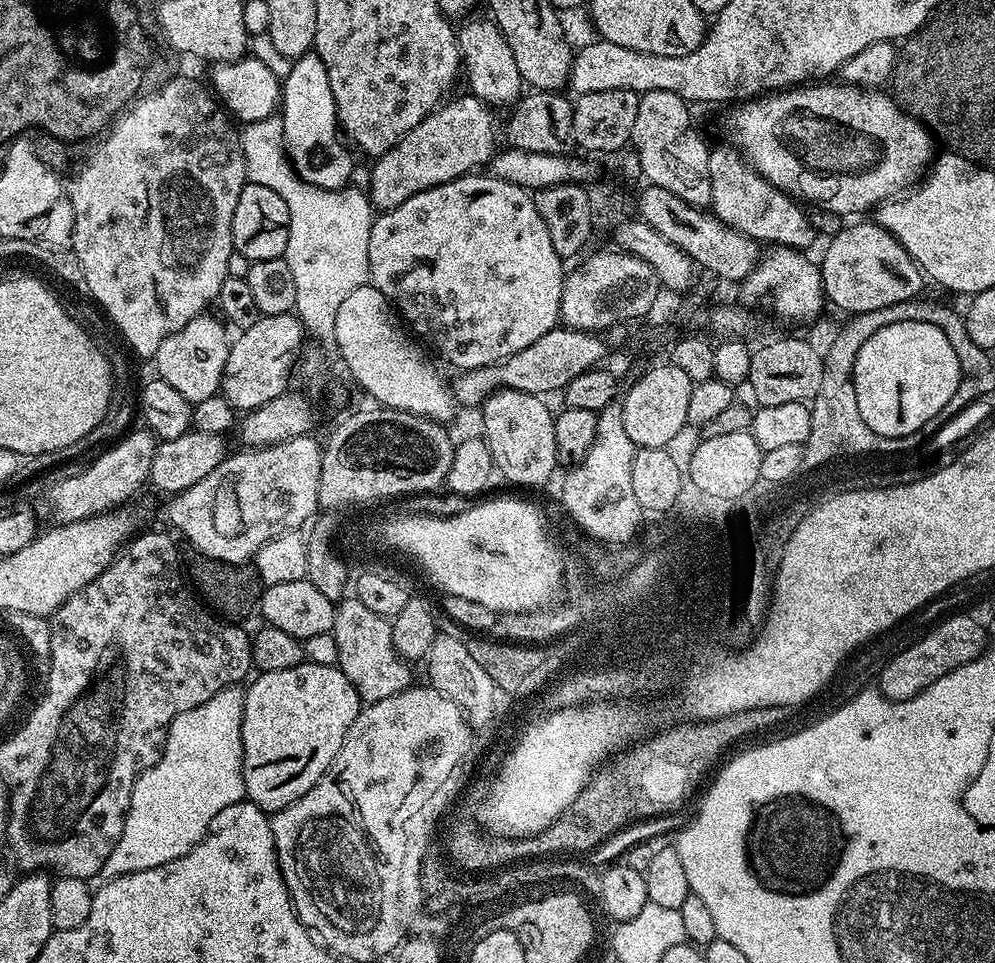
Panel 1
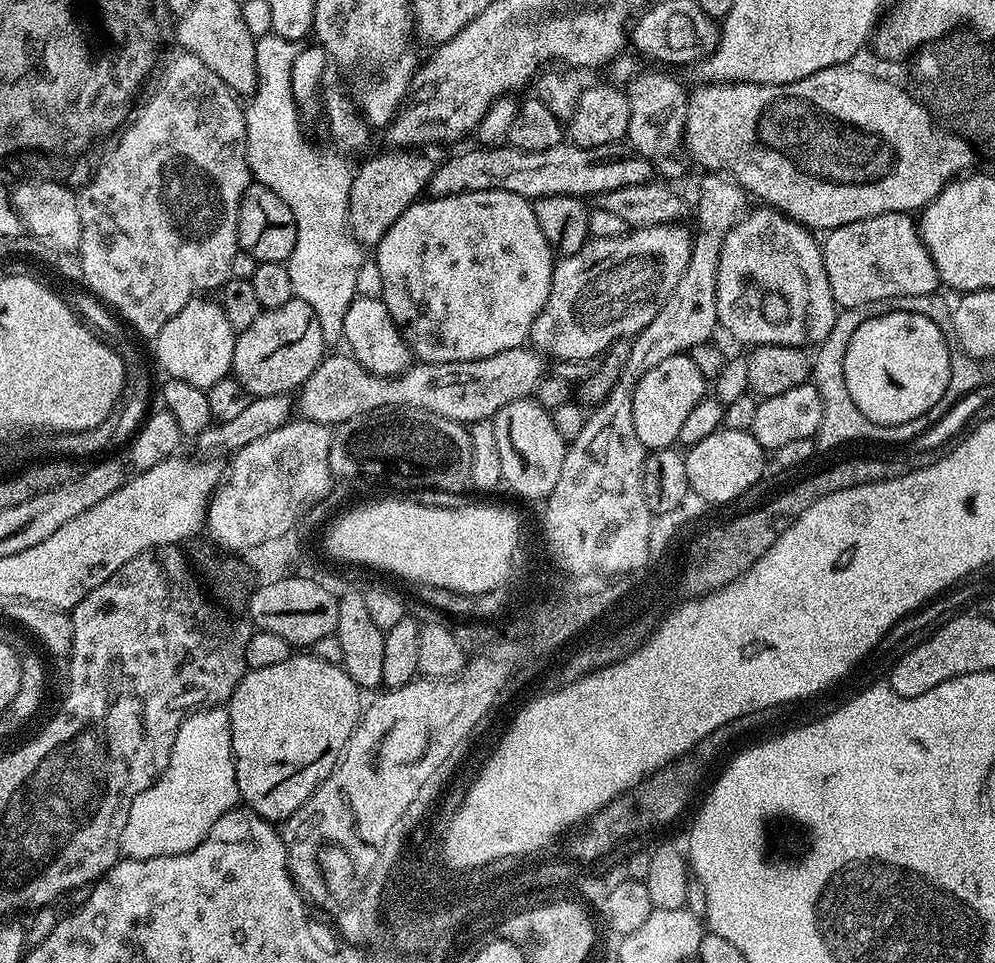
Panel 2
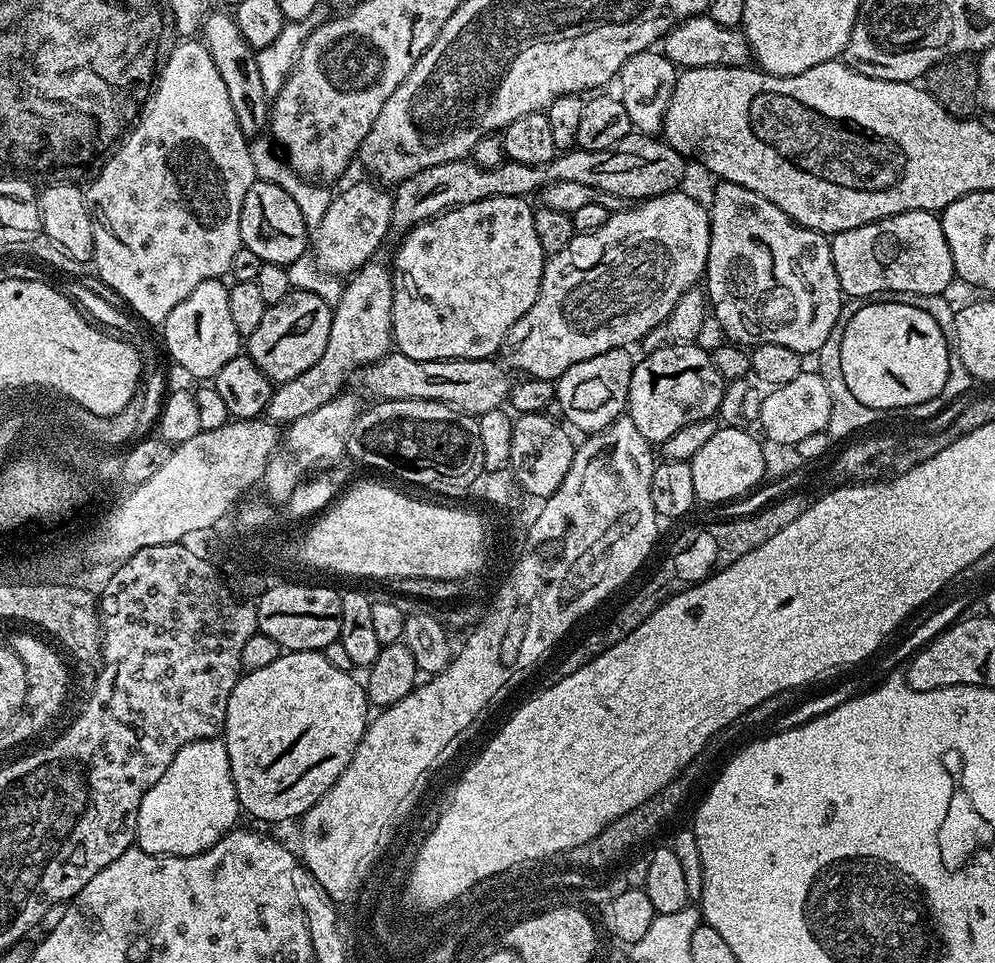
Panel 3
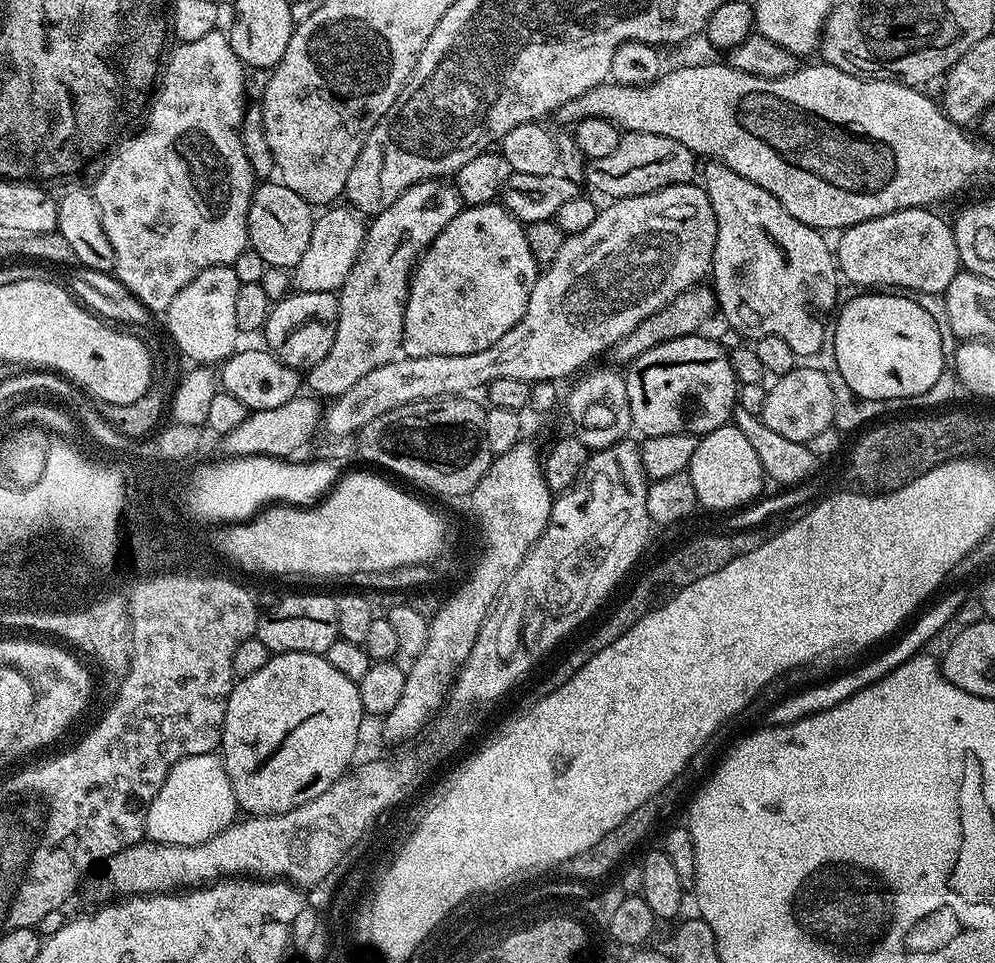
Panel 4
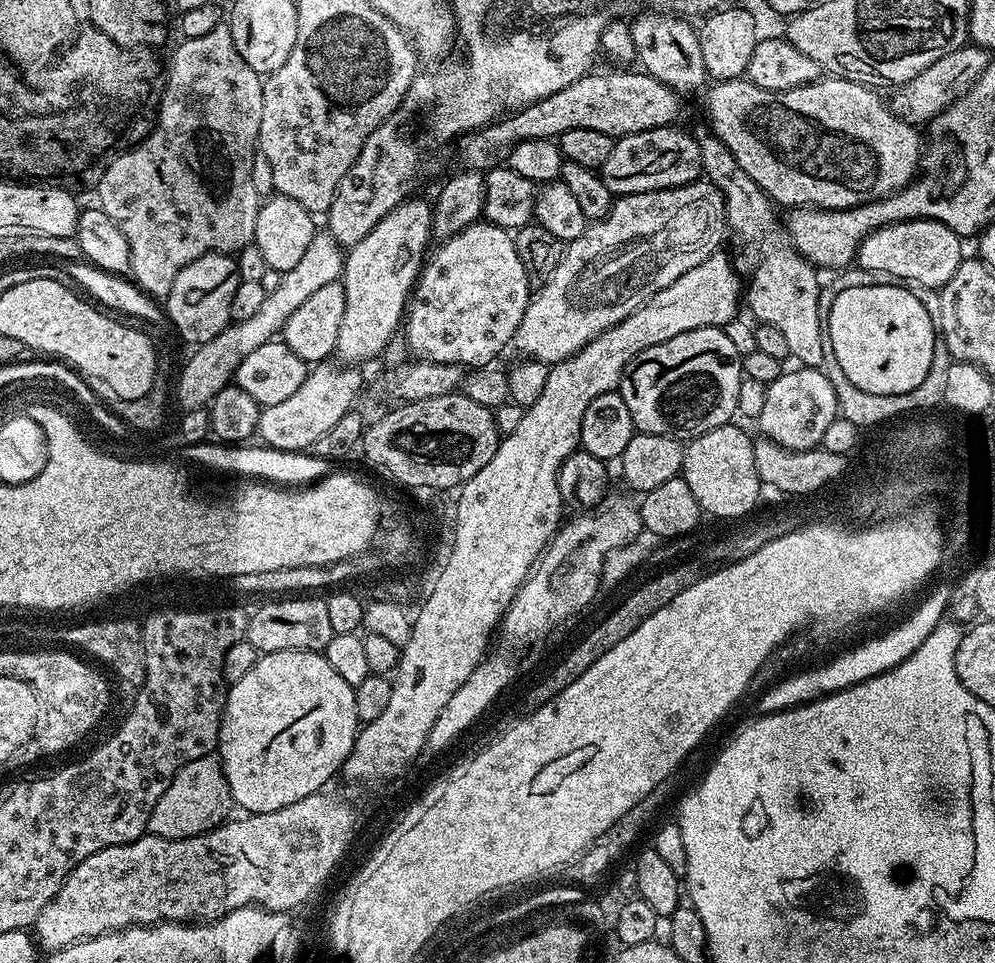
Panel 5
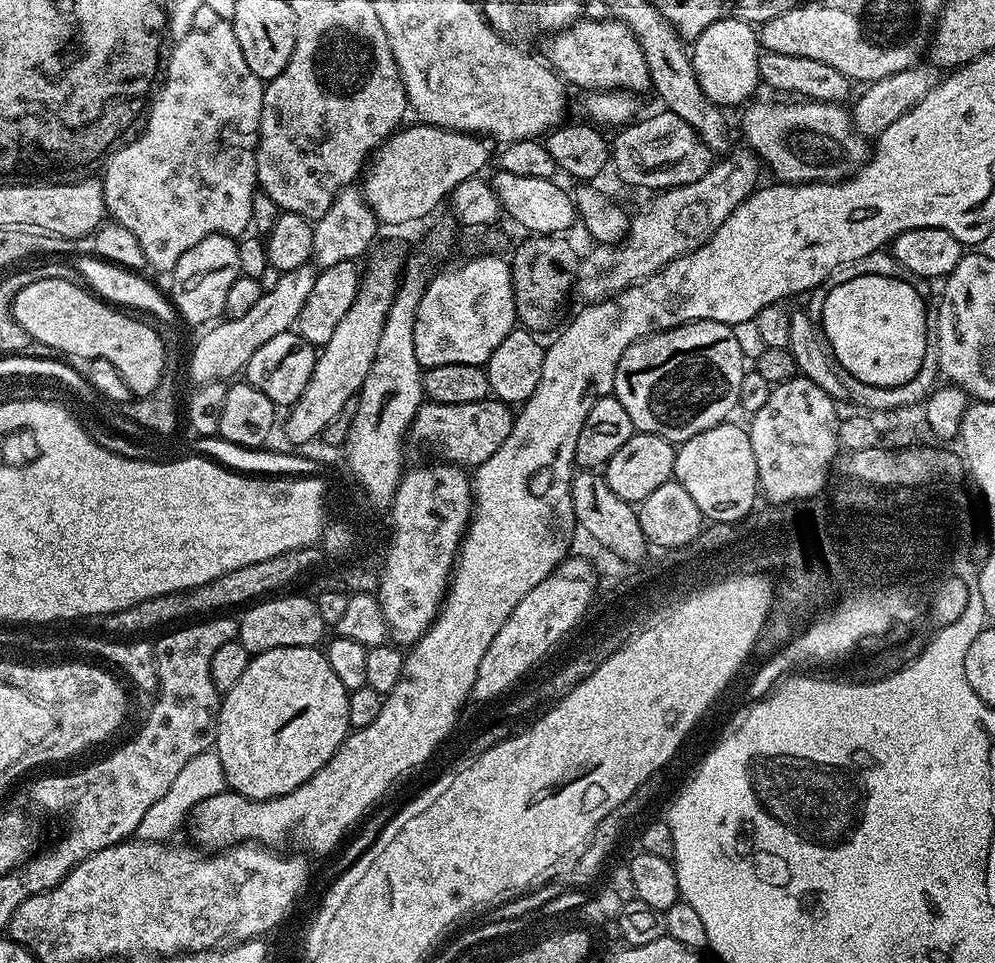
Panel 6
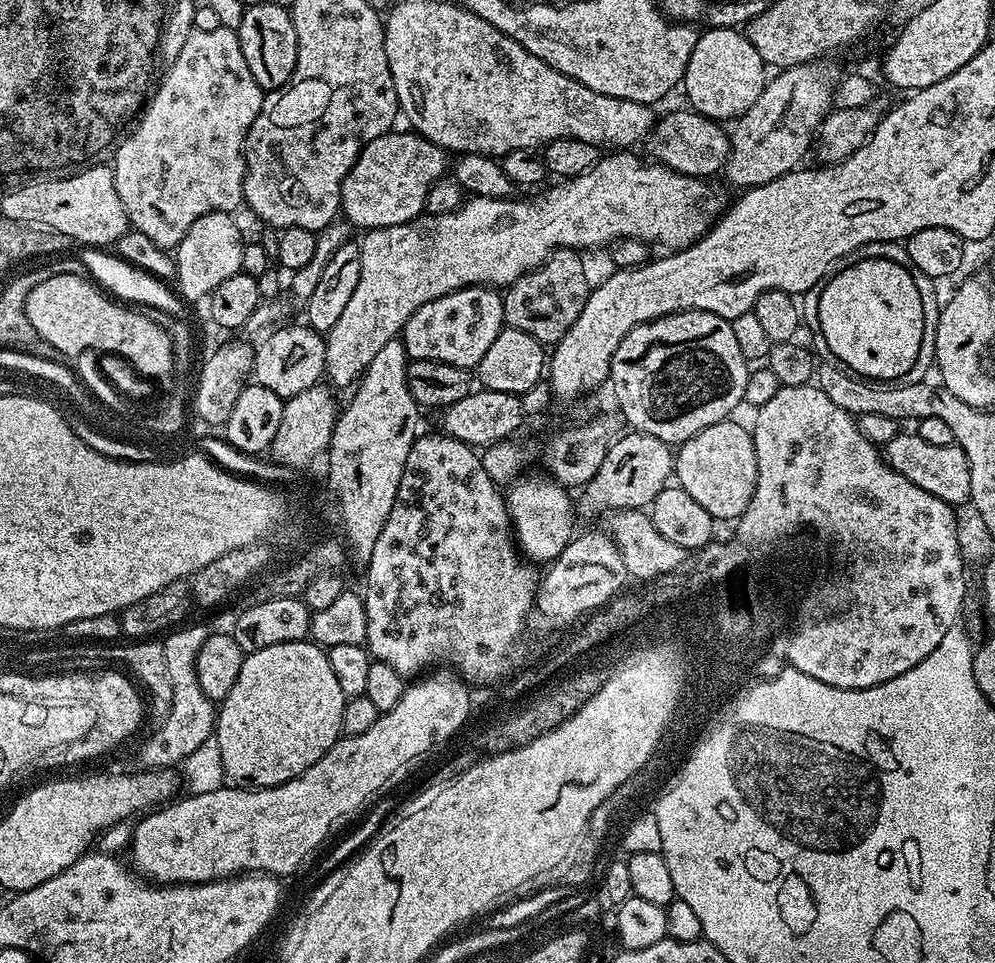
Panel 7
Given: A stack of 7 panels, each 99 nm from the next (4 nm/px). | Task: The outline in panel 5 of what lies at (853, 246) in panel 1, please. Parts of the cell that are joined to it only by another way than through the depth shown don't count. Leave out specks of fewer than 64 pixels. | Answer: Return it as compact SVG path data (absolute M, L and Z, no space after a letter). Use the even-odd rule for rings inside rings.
M899 220L896 224L884 224L874 230L860 244L855 263L868 272L877 272L877 277L891 278L896 282L922 282L922 286L943 288L962 259L961 237L950 226L937 220Z

